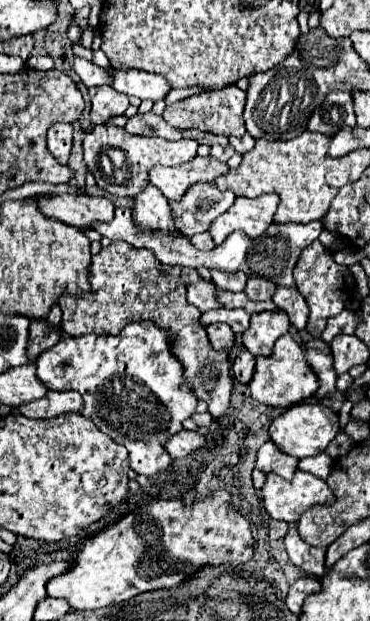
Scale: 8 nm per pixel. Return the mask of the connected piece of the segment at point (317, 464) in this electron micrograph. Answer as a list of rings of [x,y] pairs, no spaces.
[[[322,452],[322,454],[318,454],[318,456],[312,456],[312,458],[302,458],[300,460],[300,464],[298,464],[298,468],[300,470],[312,470],[316,476],[320,476],[322,480],[326,480],[328,478],[328,474],[330,474],[330,466],[332,464],[332,460]]]

